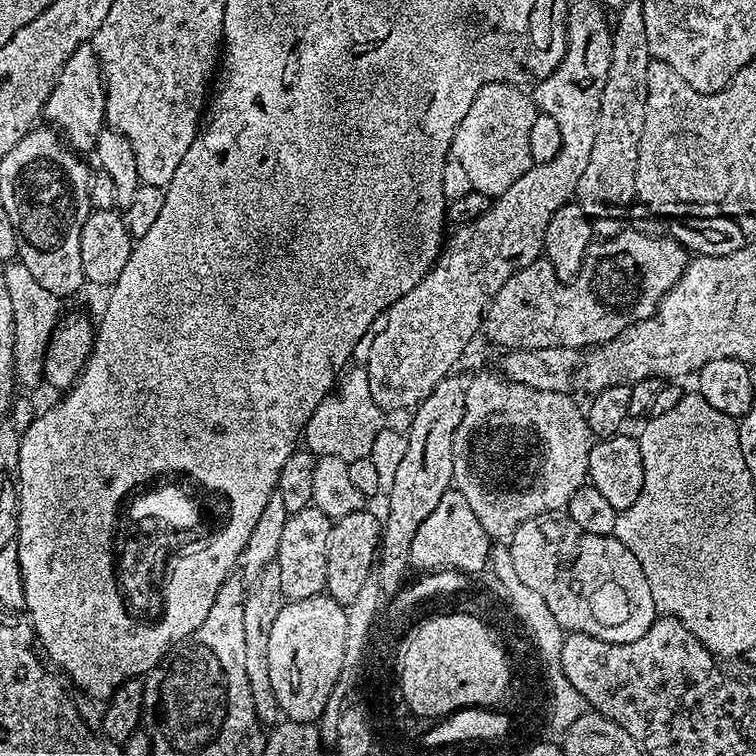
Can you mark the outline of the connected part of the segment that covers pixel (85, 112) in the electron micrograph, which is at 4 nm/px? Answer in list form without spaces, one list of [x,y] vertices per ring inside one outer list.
[[[91,43],[78,46],[74,54],[65,63],[60,77],[53,86],[48,101],[45,102],[43,119],[60,133],[73,152],[88,154],[98,142],[98,134],[106,126],[106,94],[104,93],[104,75],[100,69],[100,59]]]

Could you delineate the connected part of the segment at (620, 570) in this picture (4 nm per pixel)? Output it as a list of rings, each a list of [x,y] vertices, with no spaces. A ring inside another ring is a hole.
[[[547,512],[522,522],[522,526],[518,526],[518,530],[512,532],[508,549],[510,558],[514,558],[514,570],[518,573],[518,578],[522,578],[522,582],[526,582],[526,586],[530,586],[530,590],[536,591],[546,601],[546,607],[554,614],[554,618],[558,618],[565,633],[581,632],[587,636],[598,638],[602,642],[614,642],[615,644],[638,642],[638,638],[642,638],[646,634],[646,630],[650,630],[650,626],[656,621],[658,613],[654,606],[654,597],[650,594],[650,585],[646,582],[646,574],[642,574],[642,566],[638,566],[638,558],[634,558],[634,554],[630,554],[630,550],[626,550],[626,546],[622,546],[622,542],[618,542],[615,535],[586,534],[586,530],[582,530],[582,526],[578,526],[578,522],[571,520],[567,514]]]

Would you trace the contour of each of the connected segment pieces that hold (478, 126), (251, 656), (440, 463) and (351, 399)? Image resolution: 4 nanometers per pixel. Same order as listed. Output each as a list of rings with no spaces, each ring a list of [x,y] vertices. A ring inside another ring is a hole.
[[[484,84],[482,90],[470,102],[470,110],[466,110],[466,118],[462,118],[458,130],[452,139],[451,159],[458,161],[470,177],[473,192],[481,192],[490,198],[502,195],[526,170],[533,165],[530,158],[530,129],[534,127],[534,118],[538,109],[532,103],[532,97],[523,87],[515,84]]]
[[[276,563],[269,564],[259,580],[251,585],[242,610],[244,633],[246,633],[246,682],[250,682],[250,698],[254,698],[254,710],[258,714],[260,723],[265,726],[275,725],[282,716],[274,694],[274,686],[270,686],[268,655],[270,654],[270,629],[274,627],[278,614],[282,614],[285,603],[278,566]]]
[[[449,374],[430,390],[430,394],[411,413],[412,429],[407,429],[406,455],[398,465],[394,477],[394,487],[386,494],[388,517],[385,515],[380,529],[380,551],[374,569],[378,572],[381,590],[385,597],[391,598],[406,584],[404,575],[410,572],[408,559],[410,545],[418,526],[426,522],[434,506],[453,487],[454,474],[454,434],[462,422],[466,410],[465,377]]]
[[[349,367],[337,379],[335,388],[310,414],[304,427],[303,443],[313,456],[333,456],[343,460],[357,460],[372,455],[374,438],[386,427],[386,414],[370,395],[370,378],[367,367]]]

